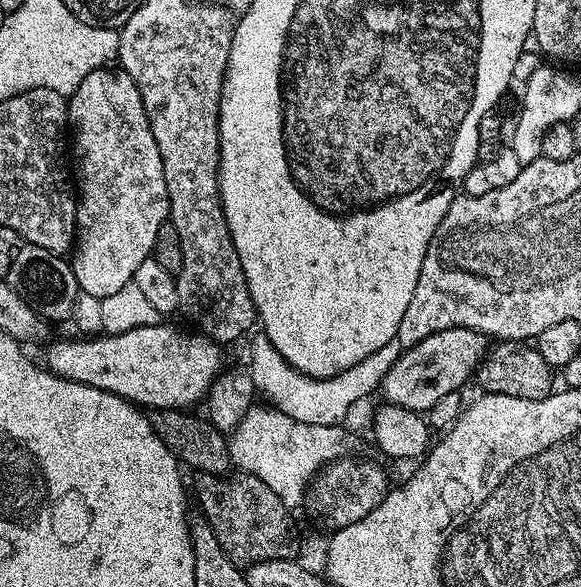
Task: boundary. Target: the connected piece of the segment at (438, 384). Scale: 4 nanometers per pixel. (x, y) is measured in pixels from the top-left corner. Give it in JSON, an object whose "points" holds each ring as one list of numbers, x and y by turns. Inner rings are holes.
{"points":[[449,329,436,331,436,335,428,335,428,339,420,339,411,349,403,349,402,354,392,363,388,375,384,375,381,392,386,393,385,400,401,409,410,409,414,413,425,414,444,395,459,392,466,380,473,378,478,371,478,364,484,360,488,352,487,334,477,333,474,329]]}

